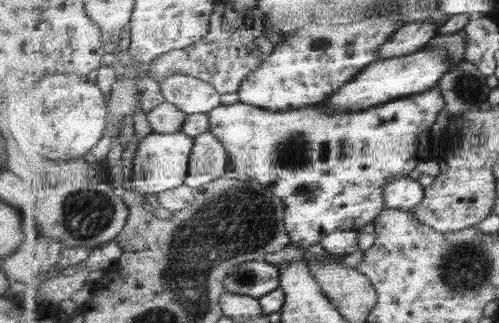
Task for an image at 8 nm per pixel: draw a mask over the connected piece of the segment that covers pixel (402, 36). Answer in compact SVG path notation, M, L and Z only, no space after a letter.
M422 19L401 26L378 51L378 59L391 59L423 50L441 31L432 21Z

